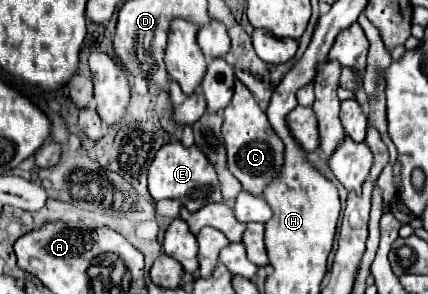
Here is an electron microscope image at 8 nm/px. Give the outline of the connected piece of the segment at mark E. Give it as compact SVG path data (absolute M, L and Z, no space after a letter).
M171 140L159 148L149 166L149 192L155 202L165 198L179 200L189 212L197 212L201 206L221 202L219 180L213 166L197 146L185 148L179 140Z

